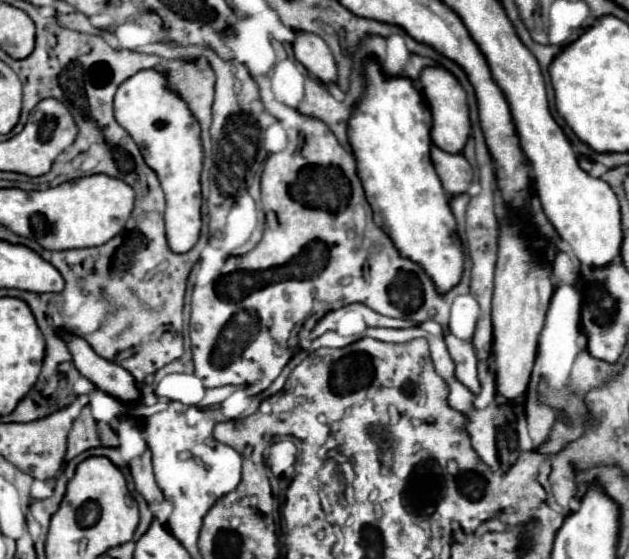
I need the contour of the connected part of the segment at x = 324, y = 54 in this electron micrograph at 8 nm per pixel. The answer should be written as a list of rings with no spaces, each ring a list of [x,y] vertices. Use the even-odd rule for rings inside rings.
[[[297,34],[293,42],[295,58],[307,68],[311,76],[323,84],[337,82],[337,64],[329,46],[317,34]]]

